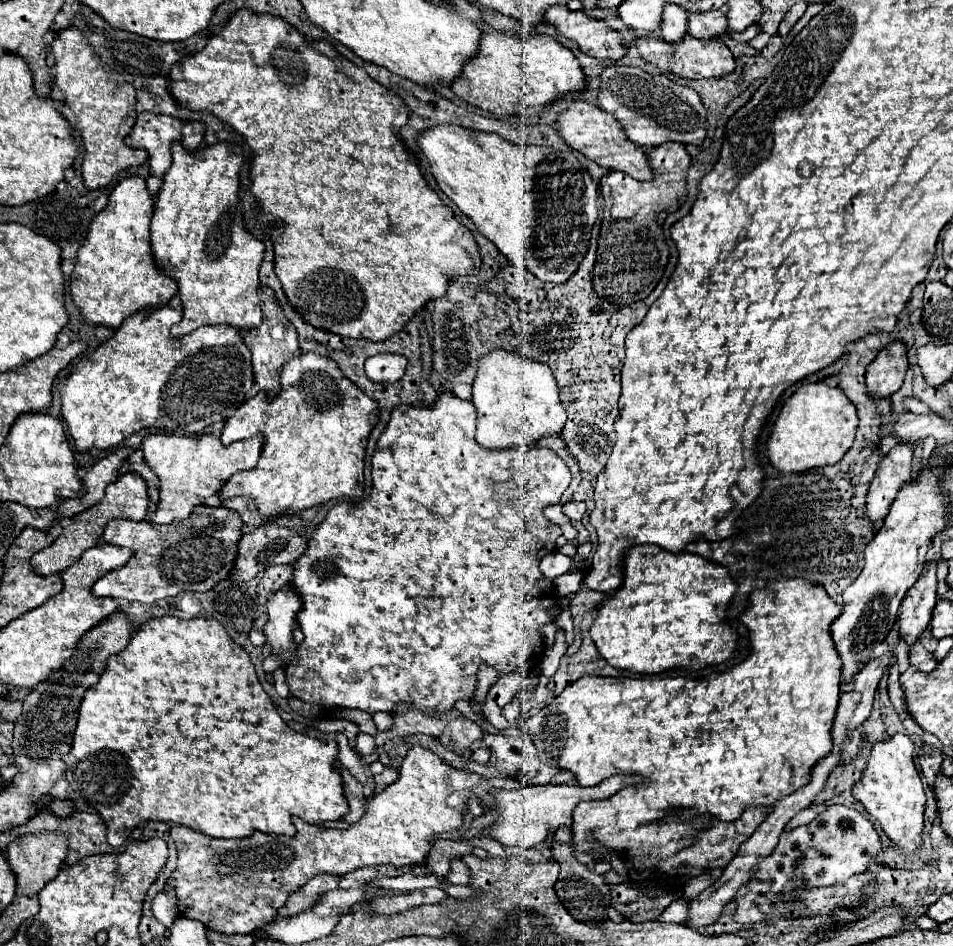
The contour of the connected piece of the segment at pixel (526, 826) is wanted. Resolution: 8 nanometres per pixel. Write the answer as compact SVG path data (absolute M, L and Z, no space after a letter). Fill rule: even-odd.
M612 775L594 787L580 785L530 785L518 791L494 791L494 807L500 809L500 817L492 825L490 837L508 847L532 849L538 843L544 843L558 827L572 827L572 811L580 801L590 799L608 799L624 787L632 787L642 783L640 775Z

